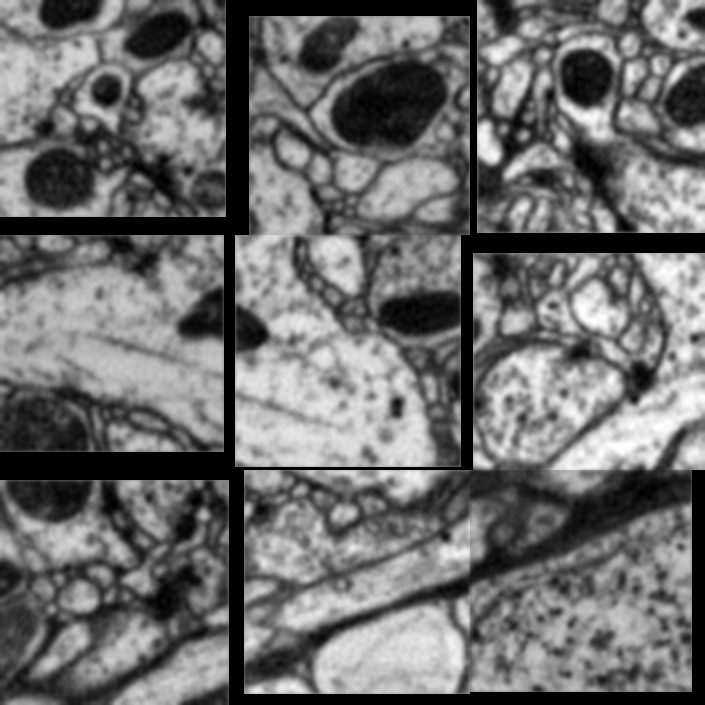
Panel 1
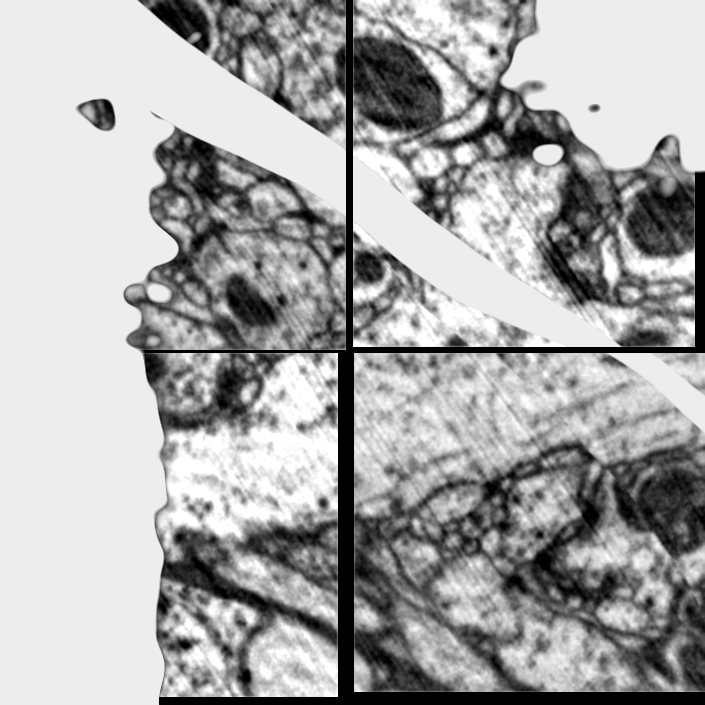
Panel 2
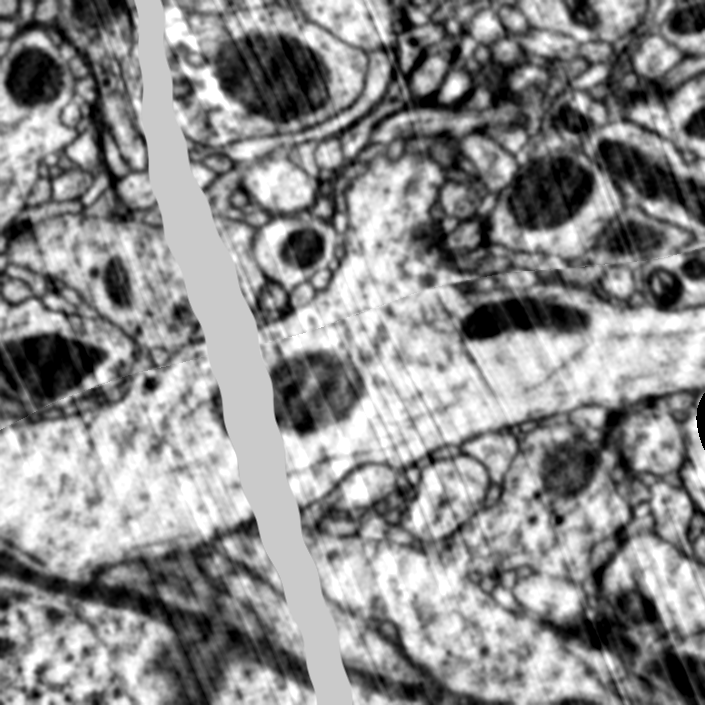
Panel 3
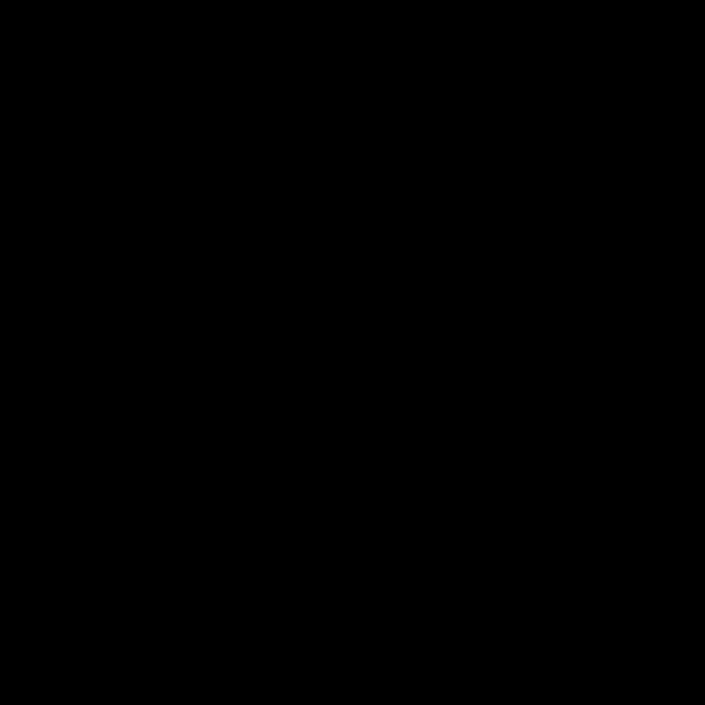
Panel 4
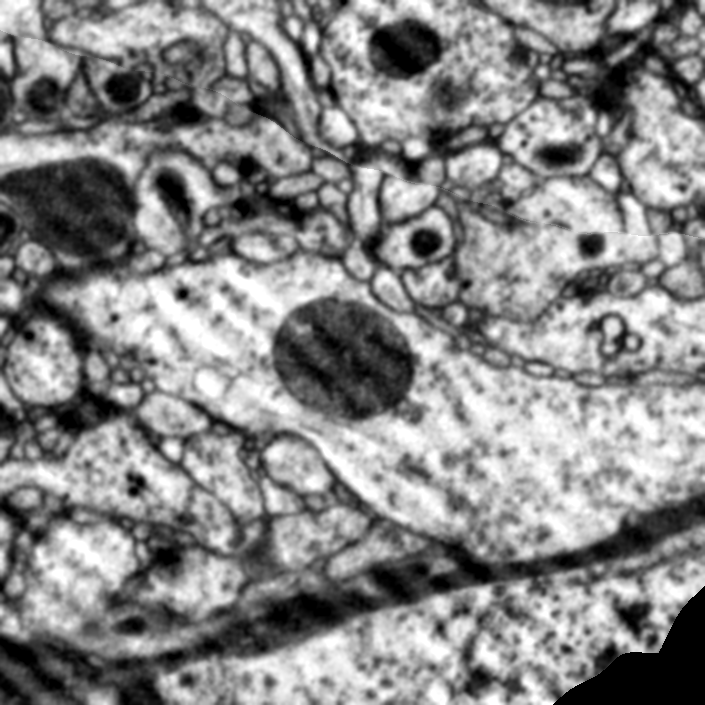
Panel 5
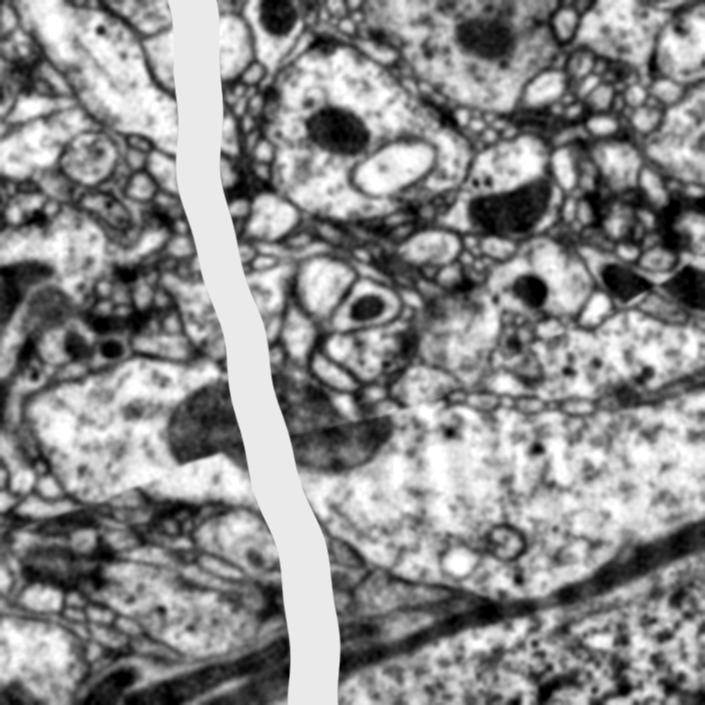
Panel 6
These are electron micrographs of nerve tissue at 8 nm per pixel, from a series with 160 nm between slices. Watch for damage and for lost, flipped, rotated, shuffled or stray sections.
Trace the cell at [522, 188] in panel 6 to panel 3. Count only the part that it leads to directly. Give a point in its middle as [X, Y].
[74, 185]

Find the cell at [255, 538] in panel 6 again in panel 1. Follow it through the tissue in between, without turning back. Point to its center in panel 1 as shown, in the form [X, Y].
[254, 475]

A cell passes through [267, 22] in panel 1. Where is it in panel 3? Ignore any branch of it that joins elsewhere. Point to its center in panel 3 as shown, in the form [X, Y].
[365, 21]

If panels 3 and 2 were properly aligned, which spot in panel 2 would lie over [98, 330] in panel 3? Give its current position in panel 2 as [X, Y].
[209, 332]

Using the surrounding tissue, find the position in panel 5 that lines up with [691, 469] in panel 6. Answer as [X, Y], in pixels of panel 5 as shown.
[694, 448]

